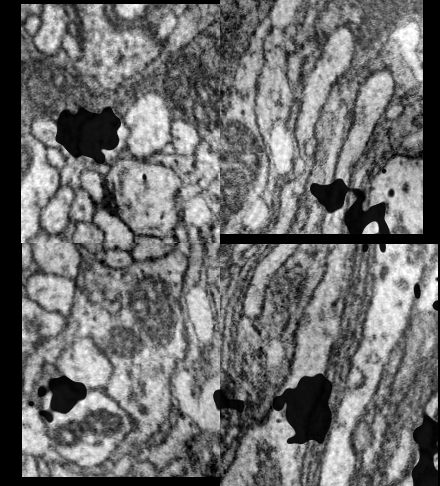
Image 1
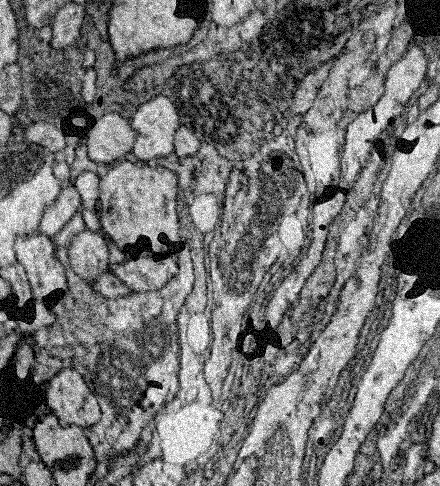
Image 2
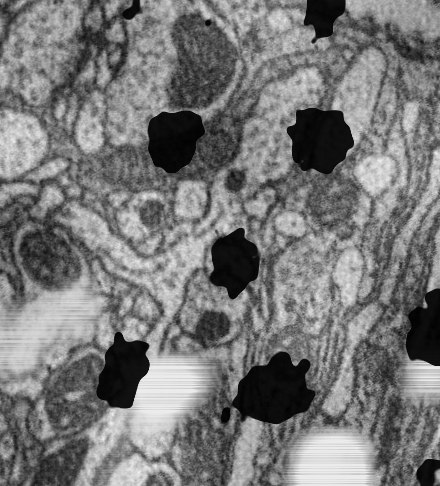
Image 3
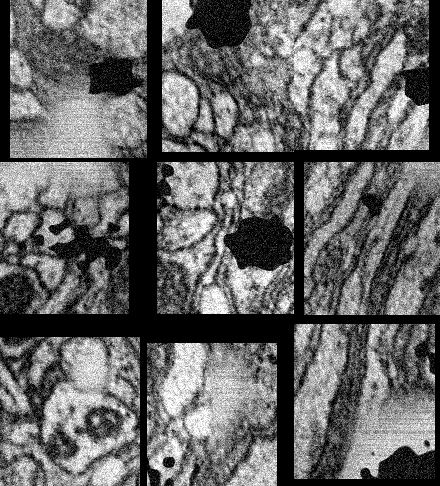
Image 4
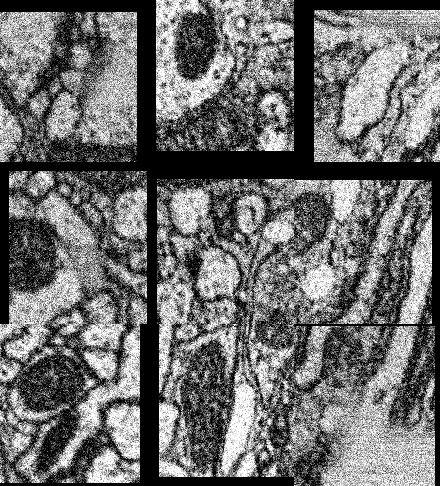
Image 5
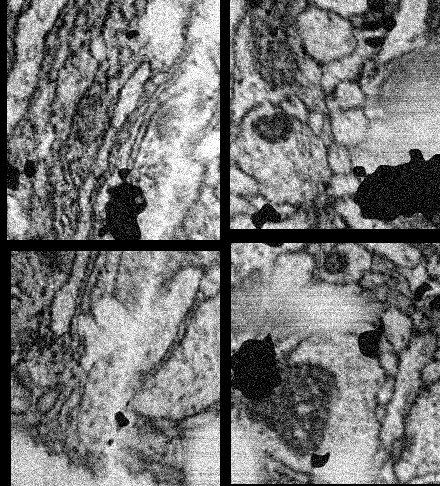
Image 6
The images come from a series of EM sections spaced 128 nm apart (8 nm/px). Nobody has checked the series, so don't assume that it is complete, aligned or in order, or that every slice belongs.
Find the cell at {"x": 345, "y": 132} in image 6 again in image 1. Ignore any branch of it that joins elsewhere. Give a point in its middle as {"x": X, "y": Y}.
{"x": 53, "y": 251}

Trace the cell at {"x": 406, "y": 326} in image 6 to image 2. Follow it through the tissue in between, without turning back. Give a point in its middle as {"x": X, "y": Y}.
{"x": 67, "y": 26}

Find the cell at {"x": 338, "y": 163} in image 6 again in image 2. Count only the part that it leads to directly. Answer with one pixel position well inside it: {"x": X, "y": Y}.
{"x": 89, "y": 252}

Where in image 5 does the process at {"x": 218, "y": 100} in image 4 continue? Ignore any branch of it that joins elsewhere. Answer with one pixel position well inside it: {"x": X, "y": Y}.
{"x": 249, "y": 210}

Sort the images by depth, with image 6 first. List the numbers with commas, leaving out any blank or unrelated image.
6, 3, 5, 4, 1, 2

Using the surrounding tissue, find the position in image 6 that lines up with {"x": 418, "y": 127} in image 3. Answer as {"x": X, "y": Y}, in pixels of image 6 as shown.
{"x": 76, "y": 371}

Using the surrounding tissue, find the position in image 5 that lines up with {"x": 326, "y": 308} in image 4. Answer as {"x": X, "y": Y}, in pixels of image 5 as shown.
{"x": 337, "y": 387}

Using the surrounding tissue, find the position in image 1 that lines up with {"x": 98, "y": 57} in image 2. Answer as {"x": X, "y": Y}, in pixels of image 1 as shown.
{"x": 91, "y": 44}

